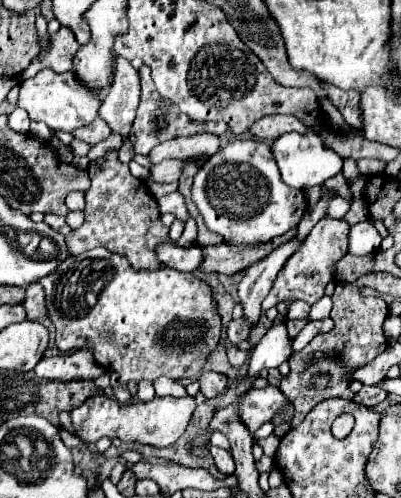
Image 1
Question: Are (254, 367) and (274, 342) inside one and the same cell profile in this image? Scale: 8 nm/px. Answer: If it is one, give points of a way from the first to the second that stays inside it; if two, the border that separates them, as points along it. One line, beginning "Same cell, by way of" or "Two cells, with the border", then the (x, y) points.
Same cell, by way of (263, 355)

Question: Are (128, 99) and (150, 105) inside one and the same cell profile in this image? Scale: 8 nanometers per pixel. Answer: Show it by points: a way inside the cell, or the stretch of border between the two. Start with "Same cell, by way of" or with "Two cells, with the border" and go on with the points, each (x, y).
Two cells, with the border (136, 153), (133, 143), (130, 143), (129, 136), (136, 116), (136, 111), (140, 102), (140, 77), (138, 77), (138, 70)

